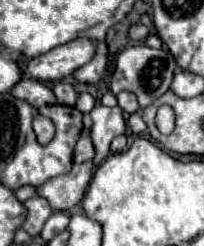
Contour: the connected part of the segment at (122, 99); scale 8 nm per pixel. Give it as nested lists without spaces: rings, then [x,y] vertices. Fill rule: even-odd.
[[[120,92],[116,98],[118,98],[118,106],[120,106],[124,112],[134,114],[134,112],[138,112],[138,110],[140,110],[138,100],[136,100],[136,96],[134,96],[132,92]]]

